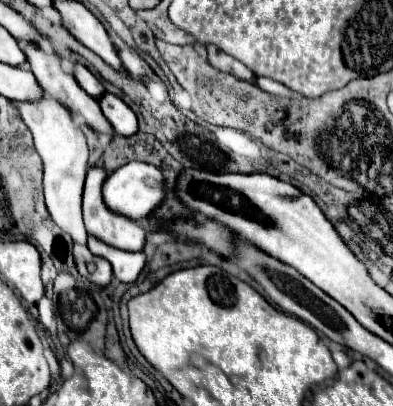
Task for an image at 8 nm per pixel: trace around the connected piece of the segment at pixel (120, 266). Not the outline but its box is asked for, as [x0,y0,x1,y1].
[88,238,146,282]

